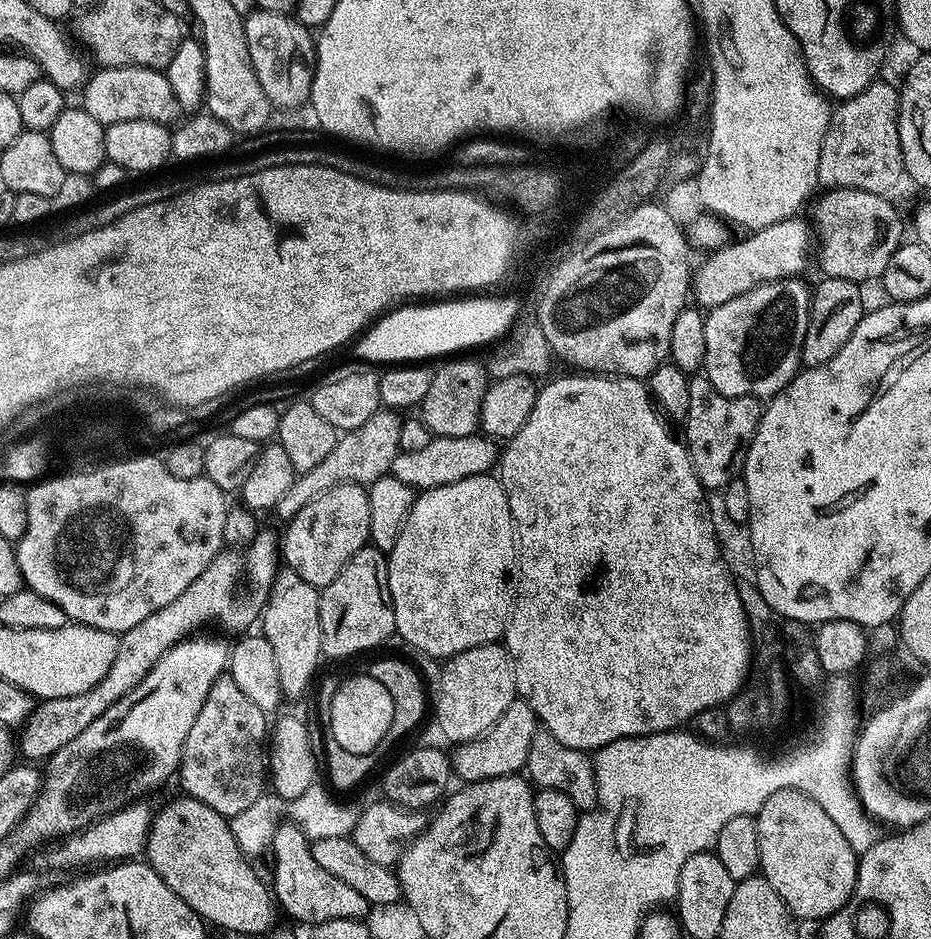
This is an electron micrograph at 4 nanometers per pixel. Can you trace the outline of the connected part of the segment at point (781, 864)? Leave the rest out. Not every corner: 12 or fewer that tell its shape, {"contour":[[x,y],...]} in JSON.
{"contour":[[802,790],[755,817],[760,872],[797,921],[856,888],[858,854]]}

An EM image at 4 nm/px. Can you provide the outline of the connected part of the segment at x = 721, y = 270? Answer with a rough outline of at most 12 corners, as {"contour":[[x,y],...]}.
{"contour":[[789,218],[707,253],[690,292],[711,310],[800,274],[810,232]]}

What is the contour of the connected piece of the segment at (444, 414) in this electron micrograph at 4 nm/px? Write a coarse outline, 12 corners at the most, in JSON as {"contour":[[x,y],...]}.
{"contour":[[445,359],[419,419],[433,436],[470,436],[490,383],[481,361]]}

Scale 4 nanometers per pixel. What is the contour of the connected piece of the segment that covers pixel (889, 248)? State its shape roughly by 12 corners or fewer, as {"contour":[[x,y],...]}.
{"contour":[[821,191],[812,208],[825,277],[883,277],[902,243],[888,198]]}

